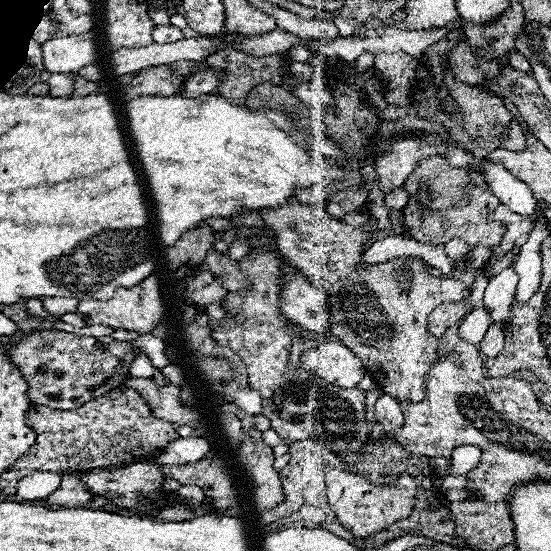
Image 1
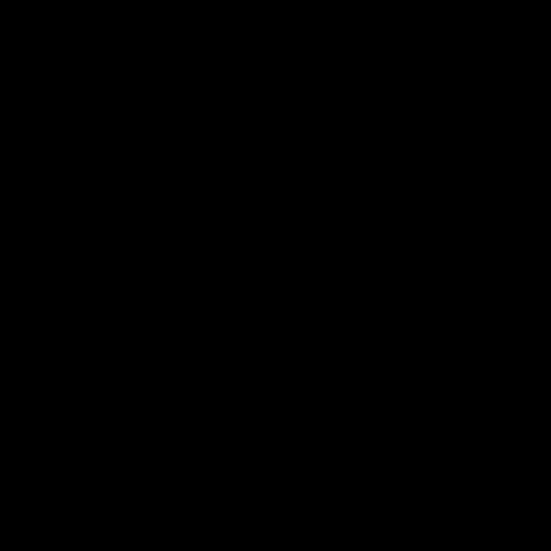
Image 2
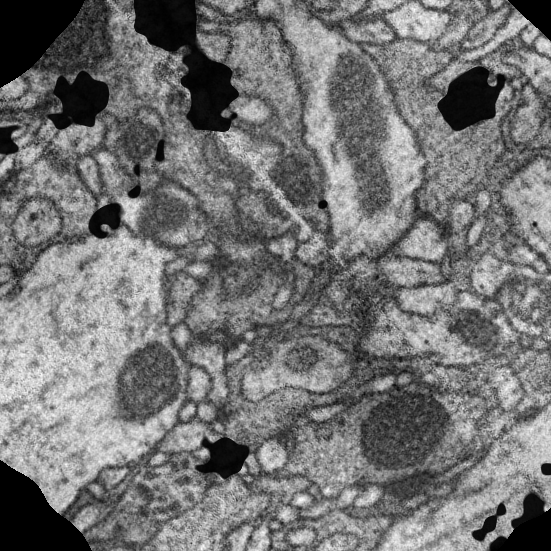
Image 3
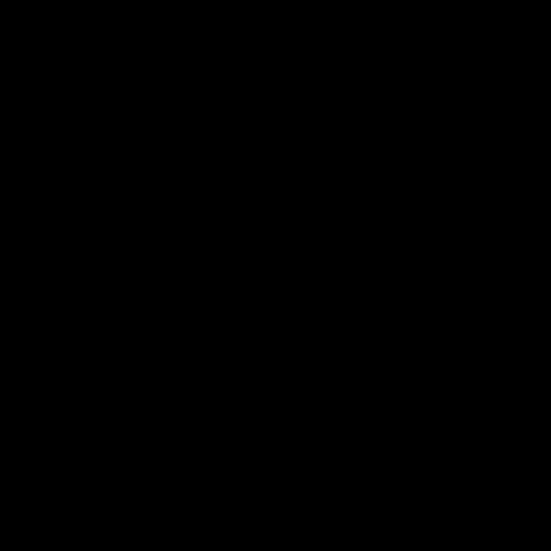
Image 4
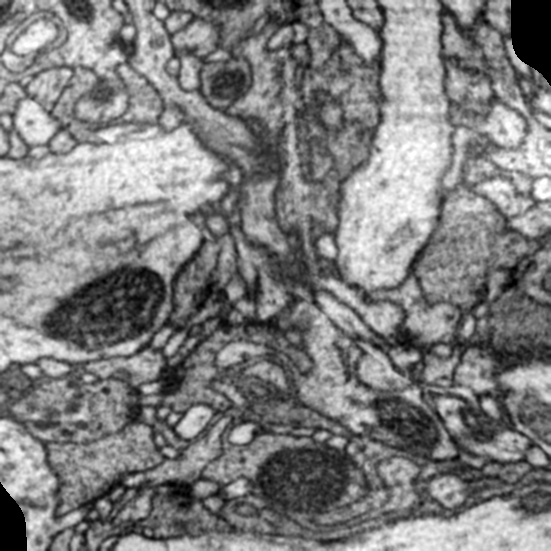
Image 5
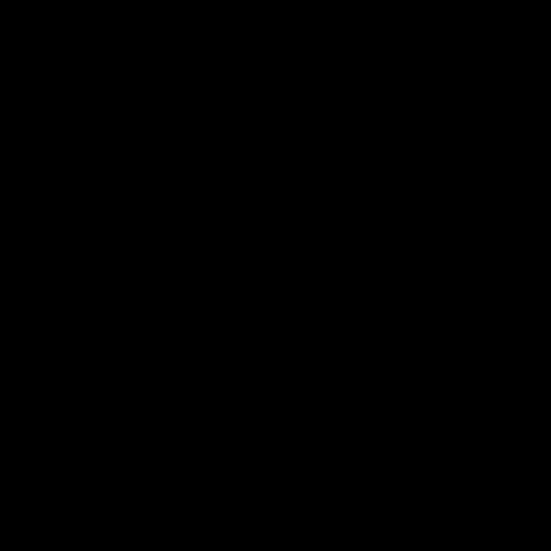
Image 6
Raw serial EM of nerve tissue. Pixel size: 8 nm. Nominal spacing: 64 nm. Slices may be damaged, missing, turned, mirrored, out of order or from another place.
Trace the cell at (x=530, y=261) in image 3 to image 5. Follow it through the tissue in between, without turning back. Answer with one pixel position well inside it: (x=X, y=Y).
(x=491, y=405)

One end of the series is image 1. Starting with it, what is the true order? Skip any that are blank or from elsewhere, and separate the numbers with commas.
1, 5, 3

